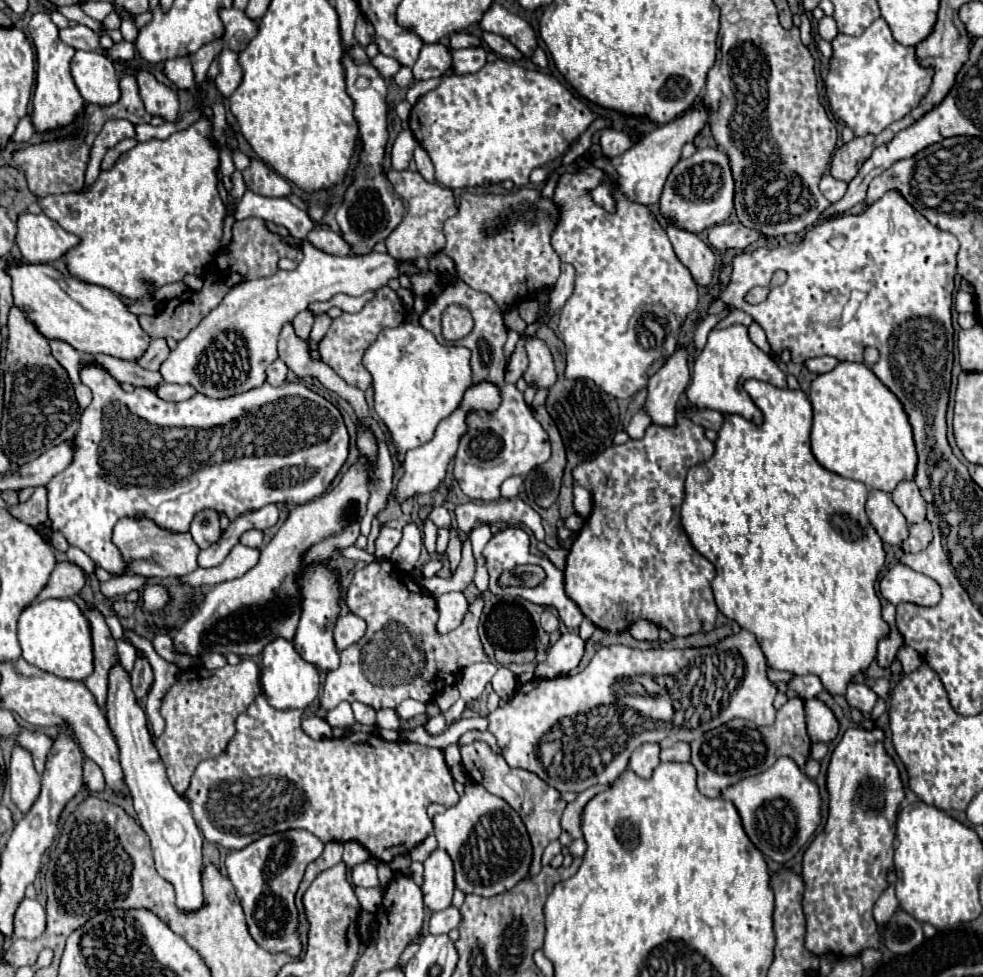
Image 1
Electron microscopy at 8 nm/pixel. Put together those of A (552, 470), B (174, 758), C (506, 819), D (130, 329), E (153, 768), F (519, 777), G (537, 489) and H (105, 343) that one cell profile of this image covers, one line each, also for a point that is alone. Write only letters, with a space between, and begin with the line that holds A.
A G
B
C
D H
E
F

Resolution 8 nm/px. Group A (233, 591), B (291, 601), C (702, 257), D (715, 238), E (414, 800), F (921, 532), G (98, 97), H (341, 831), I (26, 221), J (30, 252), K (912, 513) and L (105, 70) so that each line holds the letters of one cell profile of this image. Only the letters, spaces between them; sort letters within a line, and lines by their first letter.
A B
C
D
E H
F
G L
I J
K

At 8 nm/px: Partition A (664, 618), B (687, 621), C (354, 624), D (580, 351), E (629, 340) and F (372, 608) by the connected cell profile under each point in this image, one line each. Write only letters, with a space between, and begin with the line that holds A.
A B
C
D E
F

